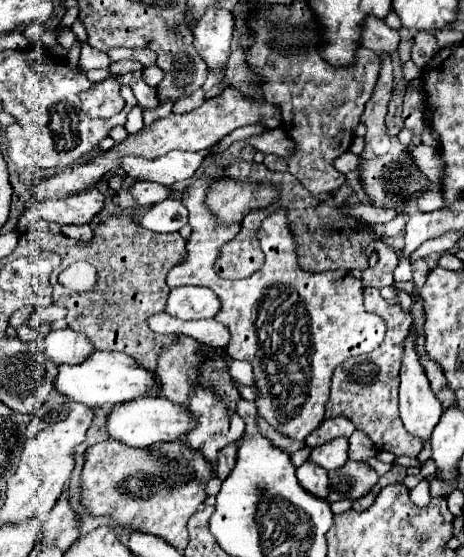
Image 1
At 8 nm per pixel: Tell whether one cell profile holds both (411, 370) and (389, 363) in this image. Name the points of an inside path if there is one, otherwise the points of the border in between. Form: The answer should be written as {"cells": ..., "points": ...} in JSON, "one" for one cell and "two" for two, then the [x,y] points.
{"cells":"two","points":[[410,332],[407,339],[405,339],[403,362],[399,373],[399,415],[405,429],[412,436],[416,436],[416,438],[421,440],[423,449]]}

